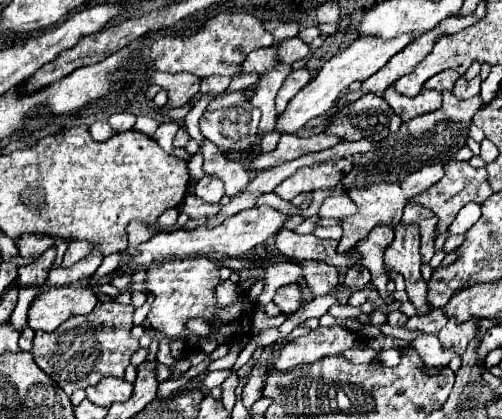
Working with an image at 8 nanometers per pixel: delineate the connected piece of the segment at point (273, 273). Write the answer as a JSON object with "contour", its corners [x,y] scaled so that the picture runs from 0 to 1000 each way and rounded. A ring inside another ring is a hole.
{"contour":[[[562,623],[562,628],[534,628],[530,632],[530,652],[526,652],[526,690],[522,704],[514,714],[518,728],[530,728],[534,718],[542,718],[546,699],[554,685],[570,680],[570,675],[590,675],[602,666],[602,632],[582,628],[582,623]]]}

